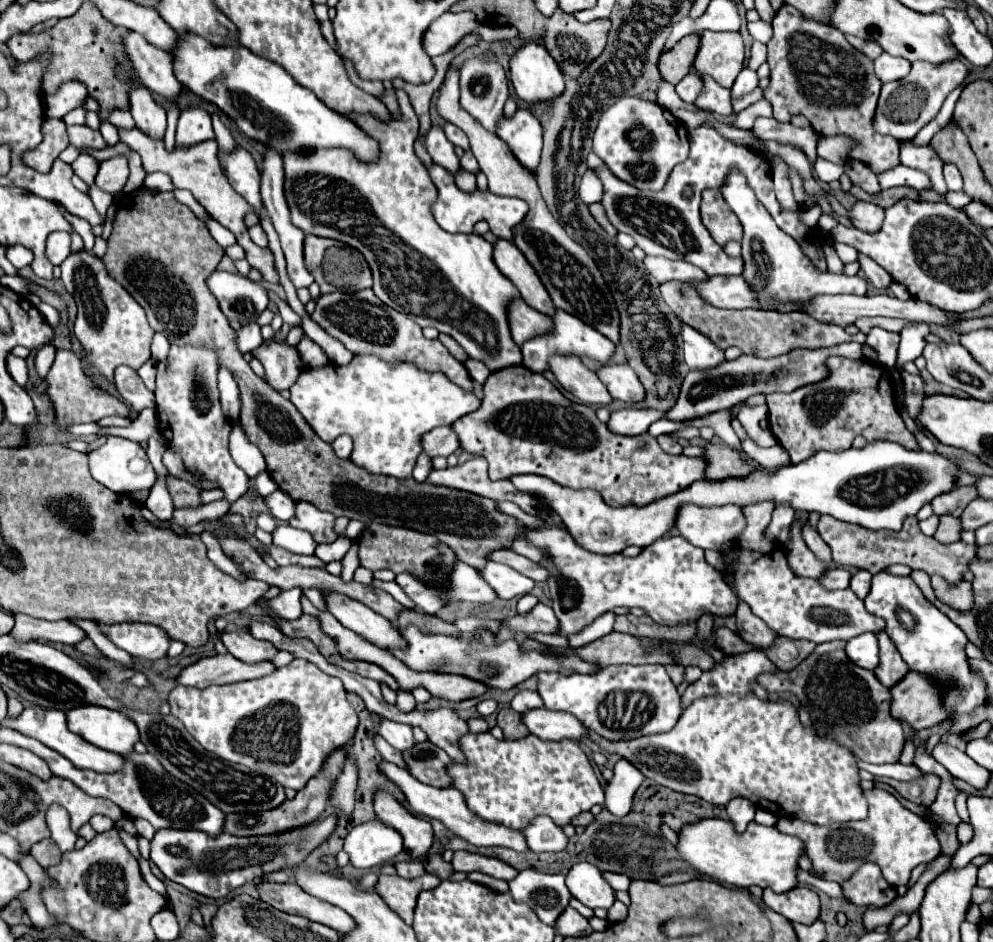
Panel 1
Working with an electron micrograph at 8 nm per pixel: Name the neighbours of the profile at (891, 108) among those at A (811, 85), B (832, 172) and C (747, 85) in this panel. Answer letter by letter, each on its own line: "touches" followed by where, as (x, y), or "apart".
A: touches (872, 118)
B: apart
C: apart

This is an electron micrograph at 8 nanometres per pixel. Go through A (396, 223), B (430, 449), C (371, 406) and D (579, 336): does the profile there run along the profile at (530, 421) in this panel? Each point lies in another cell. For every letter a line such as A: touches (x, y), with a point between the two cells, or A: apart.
A: touches (505, 367)
B: touches (455, 435)
C: touches (466, 413)
D: touches (530, 371)

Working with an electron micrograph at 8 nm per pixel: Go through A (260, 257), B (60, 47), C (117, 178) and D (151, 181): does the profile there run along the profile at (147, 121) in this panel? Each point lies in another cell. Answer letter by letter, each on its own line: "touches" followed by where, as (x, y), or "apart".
A: touches (146, 135)
B: touches (128, 97)
C: apart
D: apart

